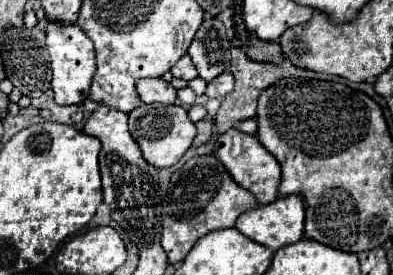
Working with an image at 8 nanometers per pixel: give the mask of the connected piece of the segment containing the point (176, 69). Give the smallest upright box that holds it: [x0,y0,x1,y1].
[171,54,199,80]

